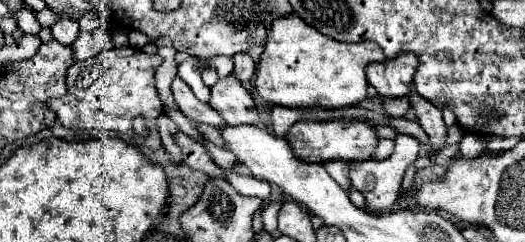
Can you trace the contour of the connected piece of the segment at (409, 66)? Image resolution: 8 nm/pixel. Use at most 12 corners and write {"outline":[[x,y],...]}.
{"outline":[[401,53],[367,67],[381,97],[411,91],[417,57]]}

